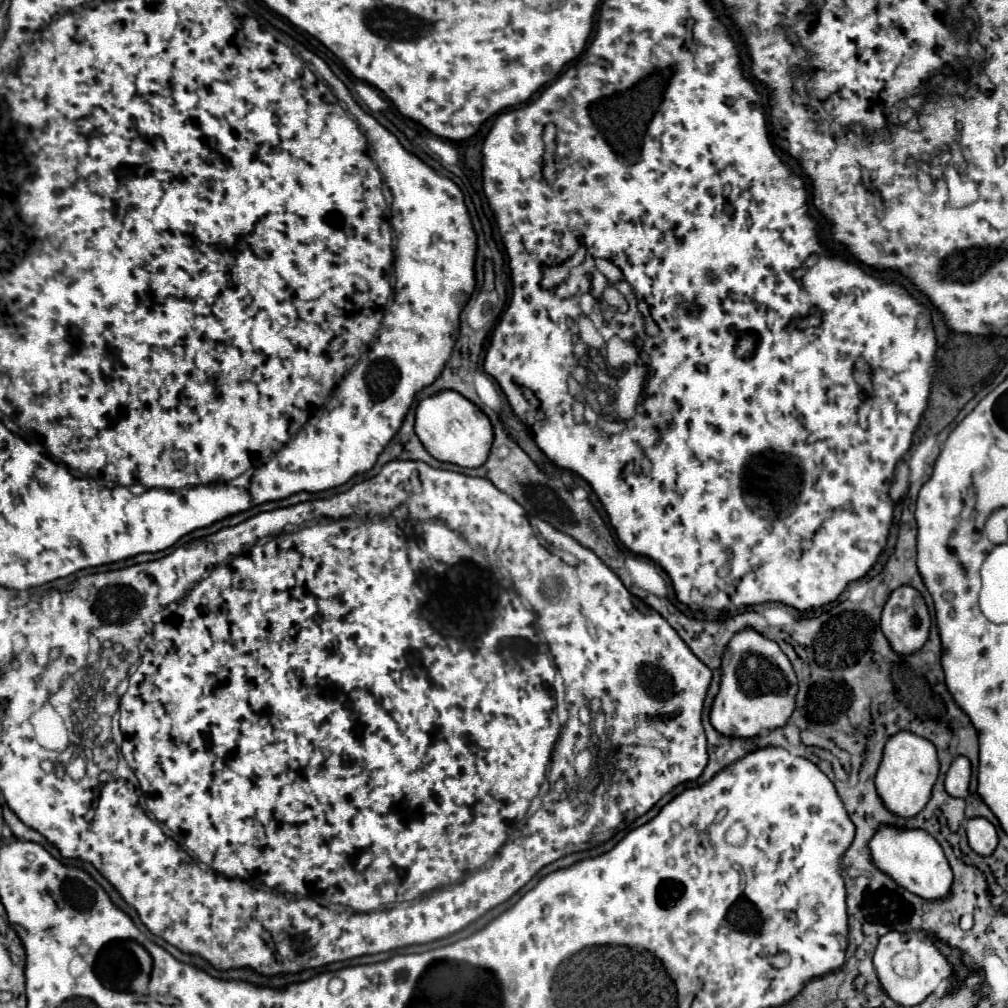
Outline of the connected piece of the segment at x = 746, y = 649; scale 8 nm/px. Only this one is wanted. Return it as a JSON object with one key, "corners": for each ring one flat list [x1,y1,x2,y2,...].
{"corners":[[744,630,726,646,720,692,712,704,710,722,724,736,754,738,764,730,774,730,788,722,794,712,796,694,798,680,780,646,754,630]]}

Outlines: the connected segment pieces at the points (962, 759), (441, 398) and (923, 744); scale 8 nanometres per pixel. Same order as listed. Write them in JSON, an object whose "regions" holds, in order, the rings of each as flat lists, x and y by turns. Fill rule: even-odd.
{"regions":[[[958,756,948,774,946,774,946,780,944,780,944,786,946,786,946,792,950,796,960,796,964,798,968,794,968,786,970,786,970,760,966,756]],[[440,390,438,394,426,396,416,408,414,432,424,448,442,462,452,462,462,468,478,468,486,462,492,446,492,426,486,414,454,390]],[[912,732,894,734,886,742,884,758,876,774,878,796,884,802,886,810,902,818,914,818,918,812,922,812,922,808,928,804,932,796,932,786,936,784,938,770,940,770,940,762,936,756,936,748,930,740,920,738]]]}

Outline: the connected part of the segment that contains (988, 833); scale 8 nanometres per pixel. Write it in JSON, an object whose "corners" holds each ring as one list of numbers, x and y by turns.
{"corners":[[972,818,966,826,968,844,980,856,990,856,998,846,996,828,986,818]]}

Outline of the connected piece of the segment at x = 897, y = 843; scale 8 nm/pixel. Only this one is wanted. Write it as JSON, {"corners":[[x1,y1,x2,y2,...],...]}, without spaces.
{"corners":[[882,826,874,838,870,840,872,860,874,864,892,876,902,888,918,894,924,900,948,900,950,888,954,882,954,874,950,864,942,852,942,846,922,830,896,830,890,826]]}

